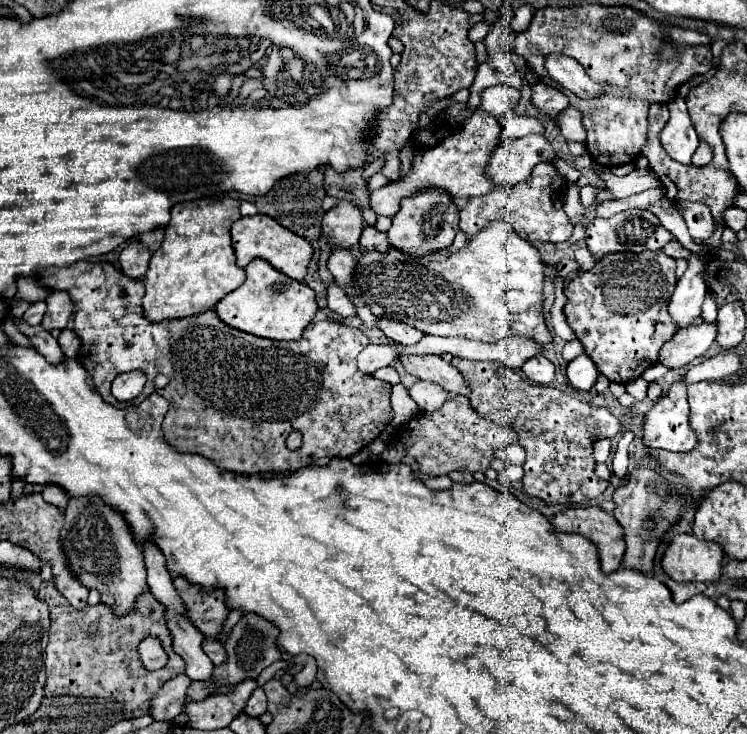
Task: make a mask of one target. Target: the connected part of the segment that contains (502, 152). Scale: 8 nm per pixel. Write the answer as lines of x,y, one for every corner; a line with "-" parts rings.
528,134
516,140
504,140
492,154
486,174
496,186
514,186
528,178
538,162
552,162
556,158
552,144
544,134

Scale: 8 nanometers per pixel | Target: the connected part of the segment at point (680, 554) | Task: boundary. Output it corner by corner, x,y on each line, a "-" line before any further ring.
678,534
662,558
662,568
676,582
718,582
722,560
720,544
700,540
694,534

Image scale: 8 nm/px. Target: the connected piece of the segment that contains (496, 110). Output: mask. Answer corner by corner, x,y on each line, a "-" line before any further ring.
490,86
482,92
482,104
480,110
494,116
494,118
502,118
504,114
512,112
520,102
520,90
512,88
512,86

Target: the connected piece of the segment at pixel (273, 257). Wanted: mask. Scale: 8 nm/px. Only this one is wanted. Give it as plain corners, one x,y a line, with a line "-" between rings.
256,214
256,216
246,216
240,218
234,226
232,226
232,246
236,252
236,262
238,266
246,266
250,260
254,258
264,258
268,260
276,270
284,272
286,276
304,282
306,272
308,272
308,264
312,260
312,246
308,240
304,240
304,236
298,236
292,230
286,230
284,226
280,226
276,220
268,218
266,214

